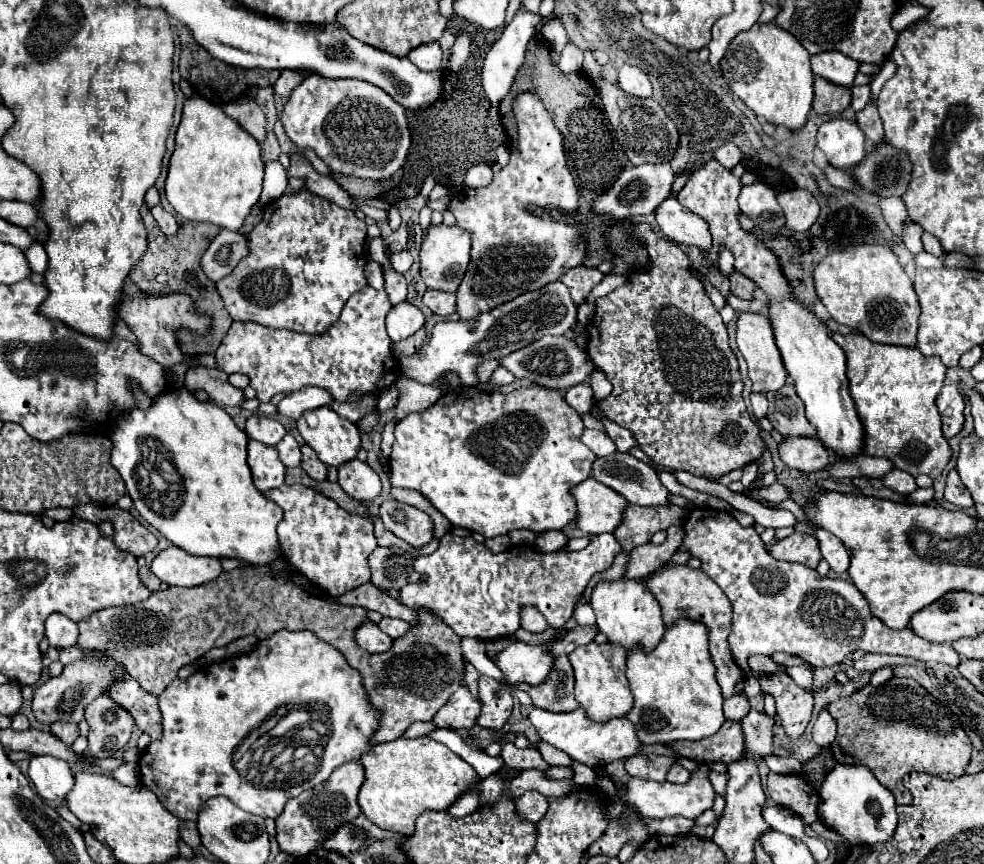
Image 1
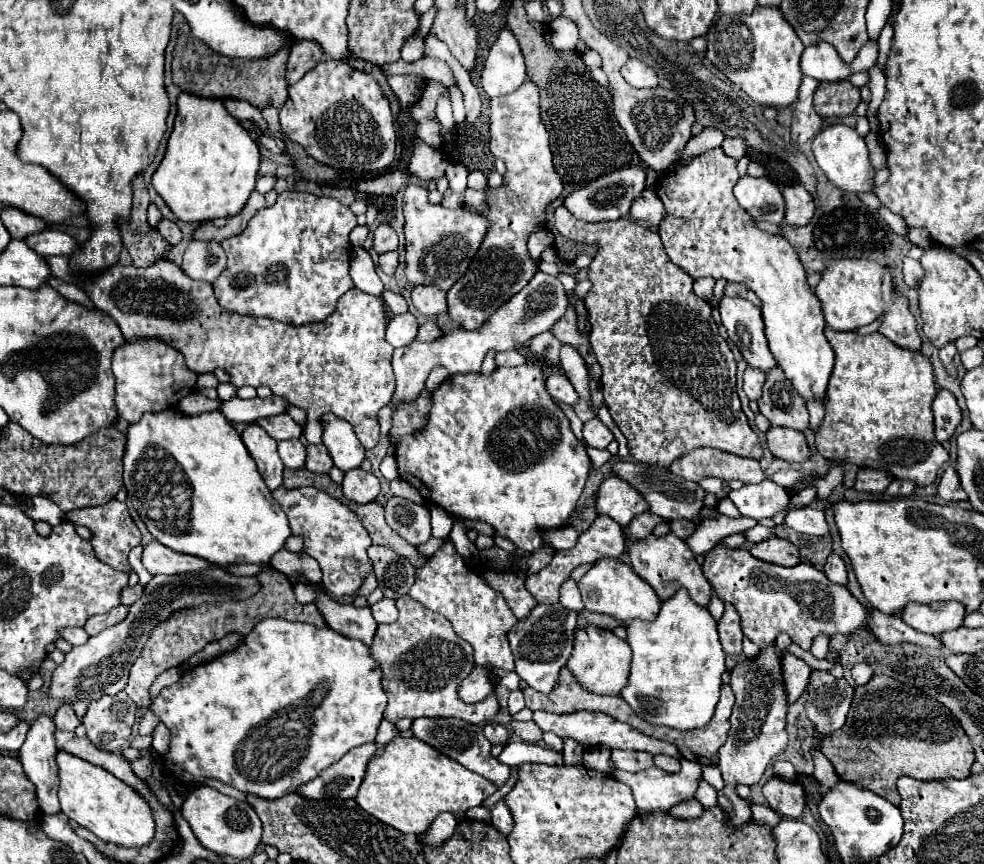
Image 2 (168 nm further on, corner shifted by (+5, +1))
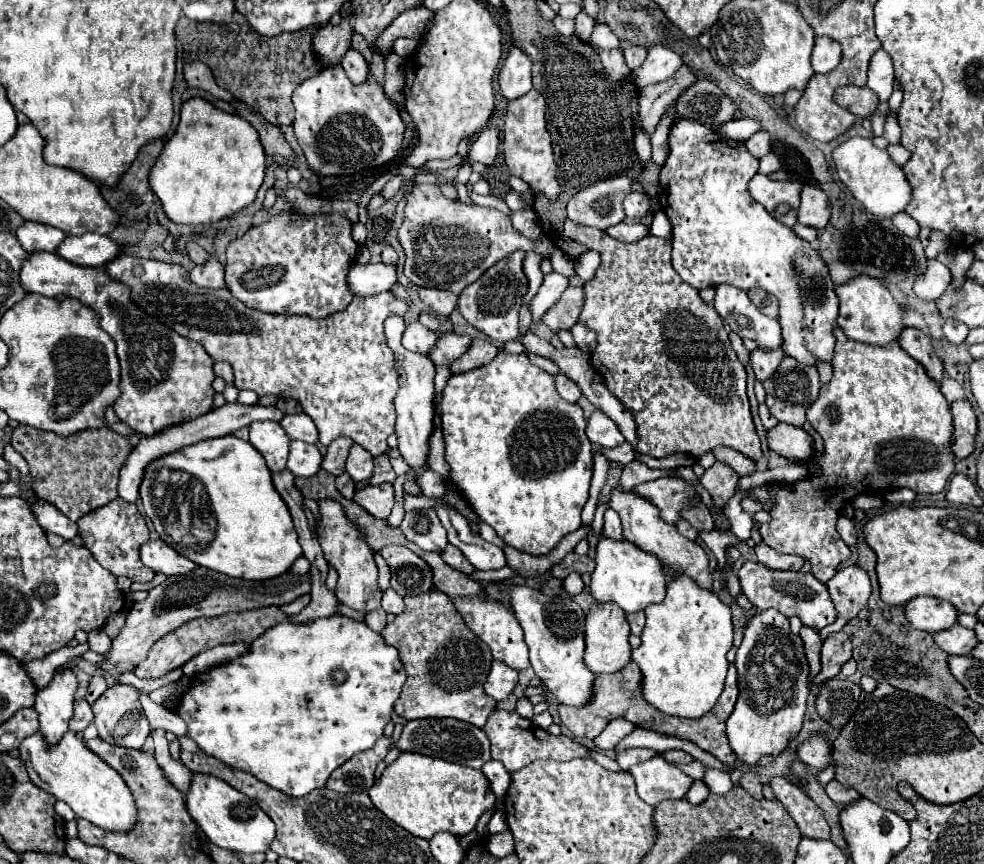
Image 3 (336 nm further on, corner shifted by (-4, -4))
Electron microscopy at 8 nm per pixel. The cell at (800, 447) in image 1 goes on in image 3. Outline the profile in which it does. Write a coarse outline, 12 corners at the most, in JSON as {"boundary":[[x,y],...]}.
{"boundary":[[778,423],[766,431],[770,451],[792,463],[814,455],[802,427]]}

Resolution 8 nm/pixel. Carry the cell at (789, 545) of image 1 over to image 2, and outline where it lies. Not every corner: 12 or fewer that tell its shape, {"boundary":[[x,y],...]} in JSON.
{"boundary":[[771,538],[751,548],[763,562],[797,566],[799,548],[783,538]]}

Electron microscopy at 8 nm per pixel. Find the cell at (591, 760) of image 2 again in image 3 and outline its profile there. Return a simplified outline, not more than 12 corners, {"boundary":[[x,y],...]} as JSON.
{"boundary":[[636,727],[616,751],[648,747],[656,753],[684,749],[708,767],[728,771],[722,761],[688,739]]}

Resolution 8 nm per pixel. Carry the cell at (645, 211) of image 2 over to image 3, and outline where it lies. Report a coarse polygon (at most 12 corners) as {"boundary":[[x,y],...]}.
{"boundary":[[642,193],[624,197],[624,213],[630,219],[648,215],[648,197]]}

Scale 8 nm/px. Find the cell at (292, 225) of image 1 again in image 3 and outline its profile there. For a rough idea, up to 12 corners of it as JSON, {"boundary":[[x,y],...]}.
{"boundary":[[338,213],[268,217],[228,245],[226,287],[264,313],[352,301]]}

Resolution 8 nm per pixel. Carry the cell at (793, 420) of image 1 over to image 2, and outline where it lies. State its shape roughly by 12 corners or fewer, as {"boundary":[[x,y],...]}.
{"boundary":[[779,366],[765,380],[759,412],[771,426],[809,430],[805,400]]}

